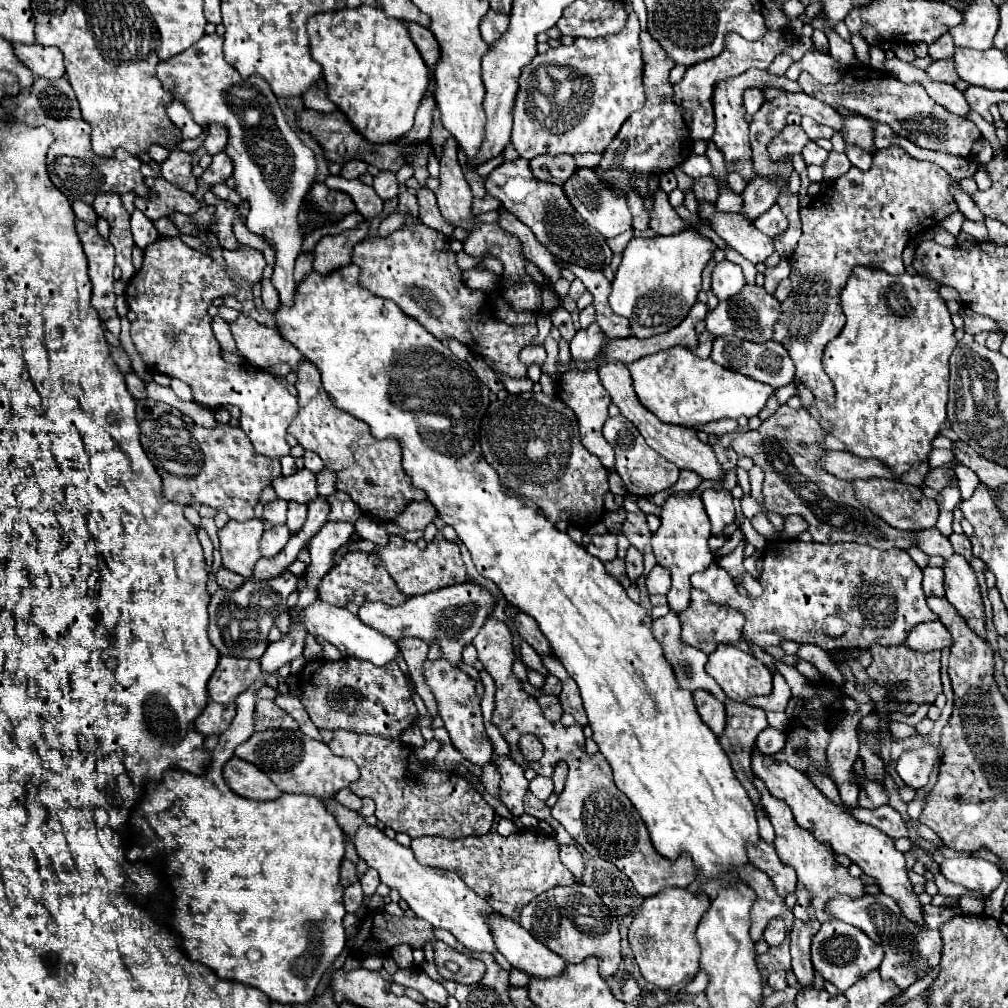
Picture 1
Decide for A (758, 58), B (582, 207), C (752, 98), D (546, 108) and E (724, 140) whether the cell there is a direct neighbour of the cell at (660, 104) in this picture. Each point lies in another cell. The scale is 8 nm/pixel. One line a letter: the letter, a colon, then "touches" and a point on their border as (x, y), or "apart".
A: touches (675, 99)
B: touches (616, 193)
C: apart
D: touches (644, 93)
E: apart

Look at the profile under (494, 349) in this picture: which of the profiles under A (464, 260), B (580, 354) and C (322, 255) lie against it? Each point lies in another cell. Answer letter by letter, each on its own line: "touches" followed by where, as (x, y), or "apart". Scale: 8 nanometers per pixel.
A: touches (456, 263)
B: apart
C: touches (354, 246)

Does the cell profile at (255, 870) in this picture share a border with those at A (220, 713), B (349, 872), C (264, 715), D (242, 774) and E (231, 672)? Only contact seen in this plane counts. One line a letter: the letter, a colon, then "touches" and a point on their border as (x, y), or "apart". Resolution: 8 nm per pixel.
A: touches (232, 719)
B: touches (339, 873)
C: touches (254, 715)
D: touches (242, 795)
E: touches (252, 682)

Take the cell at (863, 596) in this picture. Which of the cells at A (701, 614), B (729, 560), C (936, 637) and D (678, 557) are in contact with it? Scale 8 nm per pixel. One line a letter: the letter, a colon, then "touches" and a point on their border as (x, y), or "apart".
A: touches (723, 605)
B: touches (728, 573)
C: touches (910, 631)
D: touches (698, 572)

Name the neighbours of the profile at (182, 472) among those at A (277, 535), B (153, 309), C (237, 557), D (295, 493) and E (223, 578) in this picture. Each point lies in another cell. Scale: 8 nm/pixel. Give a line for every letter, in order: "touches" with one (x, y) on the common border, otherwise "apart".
A: apart
B: touches (254, 447)
C: touches (241, 521)
D: touches (275, 479)
E: apart

